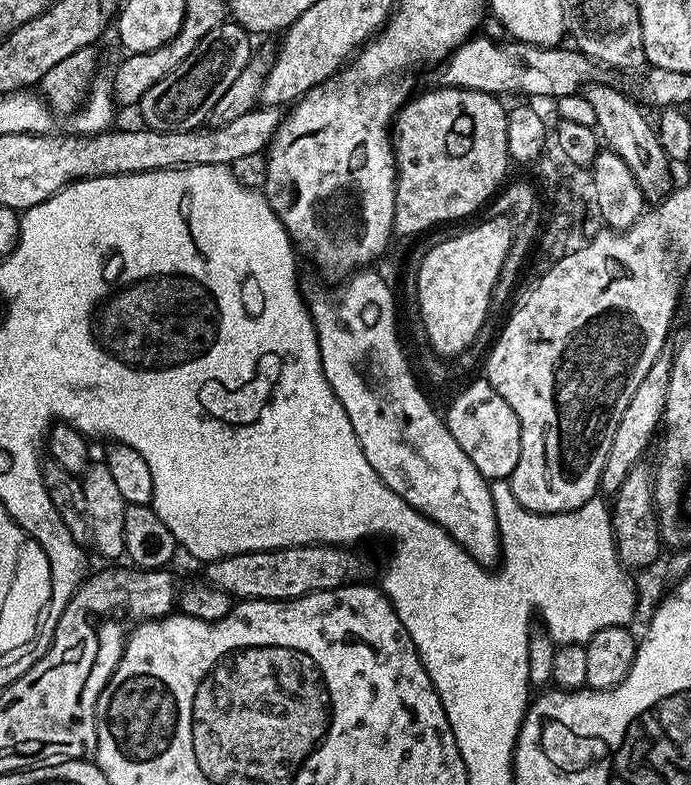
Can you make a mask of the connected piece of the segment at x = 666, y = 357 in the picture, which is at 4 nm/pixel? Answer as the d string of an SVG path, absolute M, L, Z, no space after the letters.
M667 344L659 351L658 357L650 366L649 373L634 390L634 395L630 398L625 413L622 414L618 429L614 432L614 442L610 442L610 454L606 454L606 462L602 466L599 486L601 493L615 494L620 489L622 482L626 482L626 474L630 474L630 470L645 459L644 451L647 450L652 438L654 440L657 435L663 421L666 395L669 390L672 349L673 347Z

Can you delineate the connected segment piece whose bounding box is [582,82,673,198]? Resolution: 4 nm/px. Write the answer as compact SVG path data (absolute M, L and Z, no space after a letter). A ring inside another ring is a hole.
M592 82L583 89L583 96L594 106L596 115L596 128L606 145L607 151L618 154L626 166L630 166L630 174L644 191L645 197L663 198L668 195L672 184L672 172L668 155L662 150L660 137L656 135L653 121L644 117L644 112L624 93L608 84ZM672 184L672 185L671 185Z

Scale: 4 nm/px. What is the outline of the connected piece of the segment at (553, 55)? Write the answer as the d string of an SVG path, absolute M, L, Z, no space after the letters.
M476 34L443 61L443 83L450 88L469 88L493 94L521 92L524 95L521 97L524 98L575 96L581 86L593 79L594 61L585 52L577 52L575 47L564 47L543 48L537 44L522 44L513 39L501 42L488 39L484 34Z

